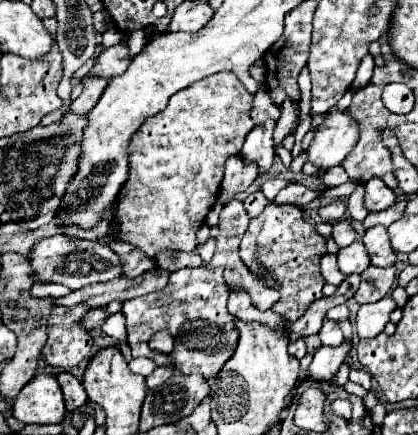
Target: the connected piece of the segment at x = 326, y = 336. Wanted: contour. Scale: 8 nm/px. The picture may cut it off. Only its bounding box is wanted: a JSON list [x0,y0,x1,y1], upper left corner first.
[319,319,343,347]

